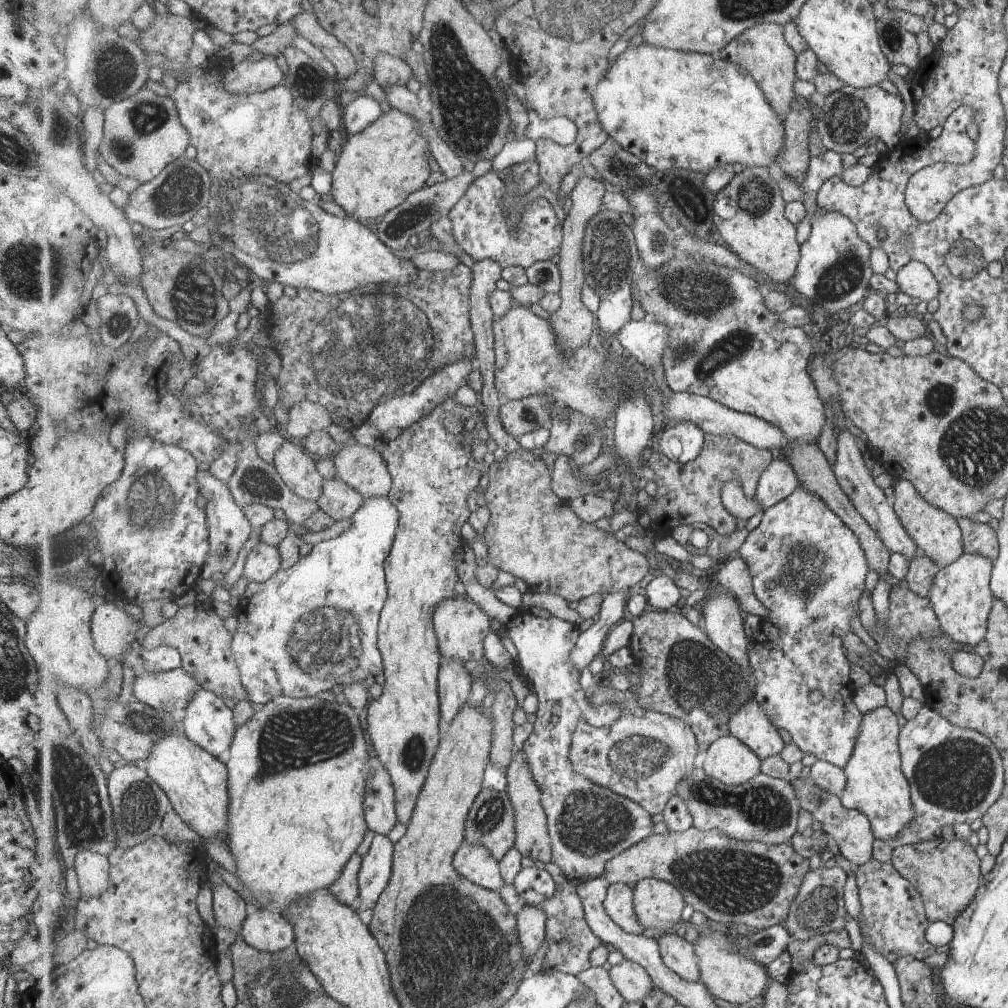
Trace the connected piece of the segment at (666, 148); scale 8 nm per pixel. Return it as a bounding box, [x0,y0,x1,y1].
[594,43,786,172]

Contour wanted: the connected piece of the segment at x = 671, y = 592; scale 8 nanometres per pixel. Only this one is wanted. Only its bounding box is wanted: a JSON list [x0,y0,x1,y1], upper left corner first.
[644,573,681,611]

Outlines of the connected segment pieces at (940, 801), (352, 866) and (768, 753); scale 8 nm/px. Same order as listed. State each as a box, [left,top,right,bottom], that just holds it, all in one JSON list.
[[892,704,1004,848],[329,853,363,909],[729,695,786,760]]

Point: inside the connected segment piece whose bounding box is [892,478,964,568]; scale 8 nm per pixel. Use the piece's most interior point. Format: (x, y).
(937, 535)

